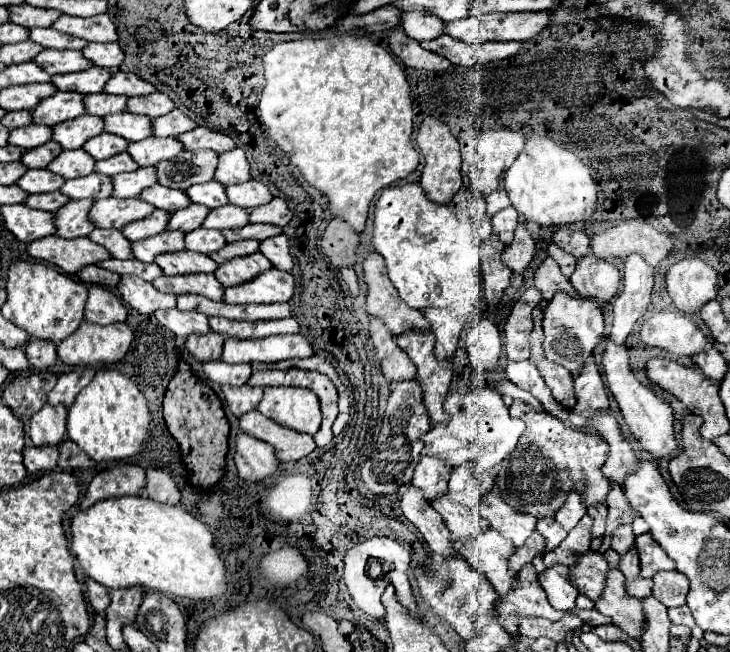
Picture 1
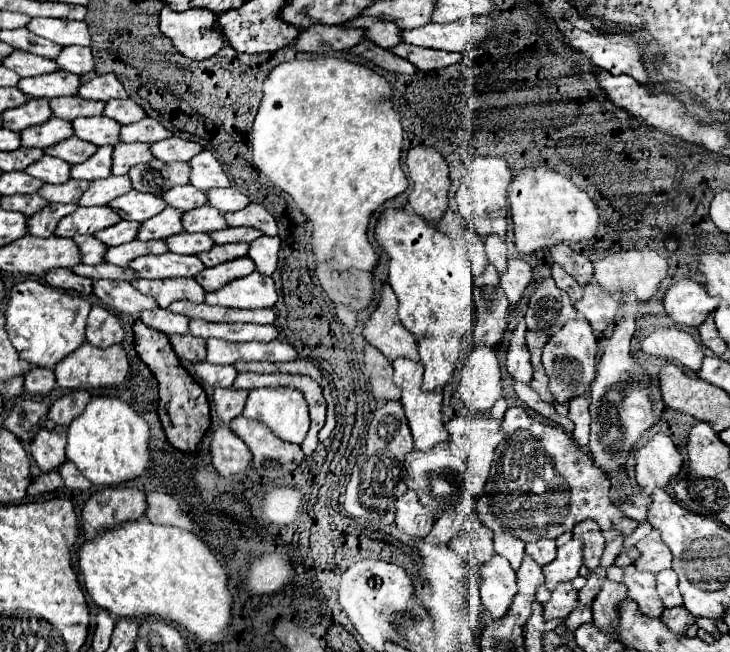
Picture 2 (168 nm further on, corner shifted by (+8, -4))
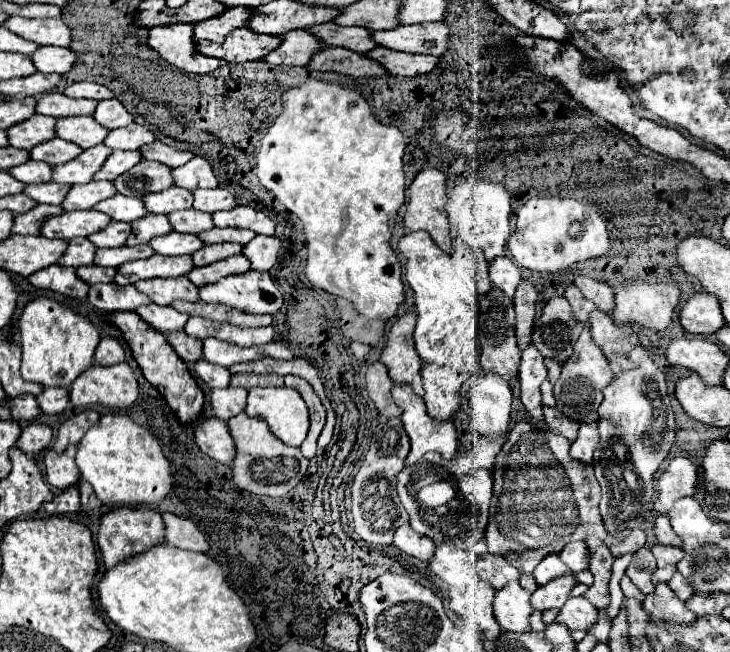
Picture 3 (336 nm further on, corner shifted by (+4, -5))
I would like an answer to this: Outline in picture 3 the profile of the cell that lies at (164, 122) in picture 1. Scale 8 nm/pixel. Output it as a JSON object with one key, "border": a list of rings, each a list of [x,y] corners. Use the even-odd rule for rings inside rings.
{"border":[[[130,123],[124,129],[112,129],[108,133],[108,137],[104,139],[104,145],[112,147],[112,149],[128,151],[128,149],[140,149],[142,145],[152,143],[152,141],[156,141],[156,137],[150,129],[146,129],[144,125],[138,125],[138,123]]]}

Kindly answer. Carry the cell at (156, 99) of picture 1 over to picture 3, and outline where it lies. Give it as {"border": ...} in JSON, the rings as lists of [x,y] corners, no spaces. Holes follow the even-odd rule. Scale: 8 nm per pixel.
{"border":[[[108,99],[108,101],[100,101],[94,117],[100,125],[108,127],[108,129],[118,129],[118,127],[126,127],[134,121],[134,115],[126,111],[126,107],[118,101],[118,99]]]}

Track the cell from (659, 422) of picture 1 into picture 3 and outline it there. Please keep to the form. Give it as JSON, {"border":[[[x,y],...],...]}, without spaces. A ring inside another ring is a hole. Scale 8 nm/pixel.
{"border":[[[684,455],[668,457],[664,471],[656,479],[658,493],[654,499],[654,509],[658,513],[668,513],[676,499],[696,493],[696,483],[698,471],[688,457]]]}

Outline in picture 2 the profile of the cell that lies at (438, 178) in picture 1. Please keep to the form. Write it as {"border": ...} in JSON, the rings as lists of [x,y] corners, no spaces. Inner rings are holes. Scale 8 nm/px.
{"border":[[[416,146],[406,156],[408,176],[414,182],[414,192],[408,202],[410,208],[430,224],[438,224],[448,208],[448,164],[434,148]]]}

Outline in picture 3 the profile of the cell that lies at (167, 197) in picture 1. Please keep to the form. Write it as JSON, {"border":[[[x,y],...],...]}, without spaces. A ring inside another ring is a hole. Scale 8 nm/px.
{"border":[[[120,193],[110,197],[110,199],[100,201],[94,209],[110,215],[116,221],[124,221],[124,223],[132,223],[132,221],[142,219],[142,217],[148,215],[148,209],[144,207],[142,199],[126,197],[126,195],[120,195]]]}

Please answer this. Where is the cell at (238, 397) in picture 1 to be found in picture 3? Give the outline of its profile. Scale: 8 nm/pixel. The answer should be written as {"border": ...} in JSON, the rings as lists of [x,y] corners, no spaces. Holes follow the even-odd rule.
{"border":[[[226,387],[226,389],[212,389],[212,409],[214,409],[214,417],[228,421],[234,415],[242,413],[246,407],[246,389],[234,389],[234,387]]]}

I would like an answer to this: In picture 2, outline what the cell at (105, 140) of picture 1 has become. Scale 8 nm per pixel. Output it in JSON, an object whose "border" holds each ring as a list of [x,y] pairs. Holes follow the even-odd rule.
{"border":[[[66,138],[64,142],[60,142],[60,144],[50,146],[48,150],[44,150],[44,154],[62,158],[68,164],[80,164],[86,158],[90,158],[90,154],[94,154],[94,150],[96,150],[94,144],[88,144],[88,142],[76,140],[76,138]]]}

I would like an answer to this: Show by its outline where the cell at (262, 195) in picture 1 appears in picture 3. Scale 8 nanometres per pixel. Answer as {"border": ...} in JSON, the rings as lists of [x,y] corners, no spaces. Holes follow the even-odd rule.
{"border":[[[222,187],[216,189],[196,189],[194,193],[194,209],[206,211],[206,213],[216,213],[216,211],[230,211],[238,203],[234,195]]]}

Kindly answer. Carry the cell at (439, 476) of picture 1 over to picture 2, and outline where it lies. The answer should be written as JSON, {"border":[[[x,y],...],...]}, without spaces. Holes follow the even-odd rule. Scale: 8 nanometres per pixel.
{"border":[[[408,490],[402,498],[396,500],[396,528],[400,528],[410,538],[424,538],[432,526],[434,518],[424,506],[418,502],[418,496],[414,490]]]}

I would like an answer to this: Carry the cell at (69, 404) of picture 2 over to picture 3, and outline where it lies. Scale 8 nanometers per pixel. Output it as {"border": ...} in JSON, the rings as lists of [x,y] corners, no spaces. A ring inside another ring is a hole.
{"border":[[[76,411],[72,417],[68,417],[60,429],[58,429],[58,435],[56,435],[56,441],[52,443],[52,449],[54,451],[64,451],[68,443],[78,443],[82,437],[84,437],[84,431],[96,423],[96,419],[100,419],[100,415],[96,411]]]}

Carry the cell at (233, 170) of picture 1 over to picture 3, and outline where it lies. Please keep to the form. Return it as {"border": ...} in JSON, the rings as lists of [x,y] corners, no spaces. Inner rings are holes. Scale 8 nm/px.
{"border":[[[194,157],[186,165],[172,169],[172,175],[176,185],[188,191],[194,191],[198,187],[206,187],[206,189],[218,187],[218,179],[212,171],[212,165],[204,157]]]}

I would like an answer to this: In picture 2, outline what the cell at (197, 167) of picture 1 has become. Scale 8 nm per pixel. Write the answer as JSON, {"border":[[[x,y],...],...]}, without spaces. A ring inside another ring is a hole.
{"border":[[[160,160],[136,164],[128,172],[132,188],[150,194],[162,194],[172,186],[188,184],[188,174],[190,174],[188,162],[160,162]]]}

